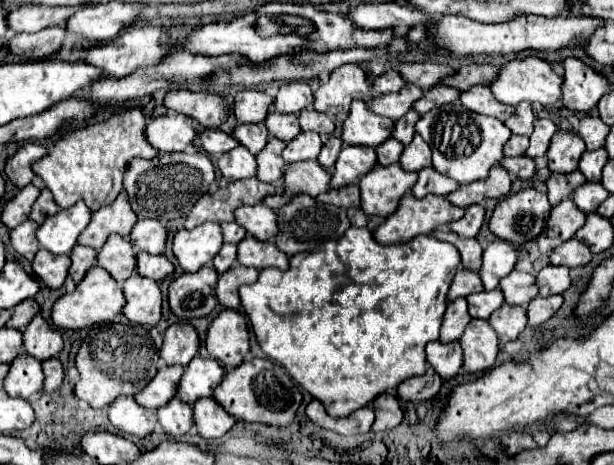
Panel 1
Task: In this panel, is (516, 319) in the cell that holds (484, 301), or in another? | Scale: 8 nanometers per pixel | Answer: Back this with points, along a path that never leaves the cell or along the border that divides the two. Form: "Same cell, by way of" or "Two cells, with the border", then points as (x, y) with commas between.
Two cells, with the border (488, 321), (488, 318), (490, 318), (492, 312), (498, 310), (498, 308), (500, 308), (500, 306), (502, 306), (502, 304), (505, 303)

